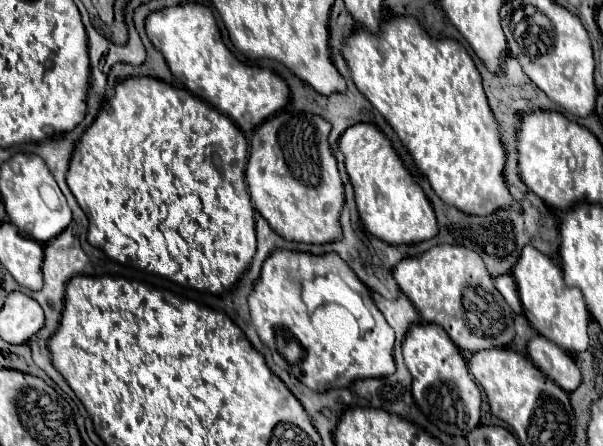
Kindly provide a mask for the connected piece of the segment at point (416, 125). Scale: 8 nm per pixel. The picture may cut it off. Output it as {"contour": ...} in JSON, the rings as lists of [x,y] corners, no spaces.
{"contour":[[[395,16],[383,24],[381,36],[375,36],[365,28],[355,30],[343,46],[343,56],[359,92],[397,132],[399,140],[411,152],[415,166],[427,176],[439,198],[461,212],[475,216],[487,216],[499,208],[521,212],[519,202],[513,200],[503,176],[507,152],[501,144],[499,122],[489,108],[481,76],[461,42],[451,38],[431,38],[413,16]]]}

